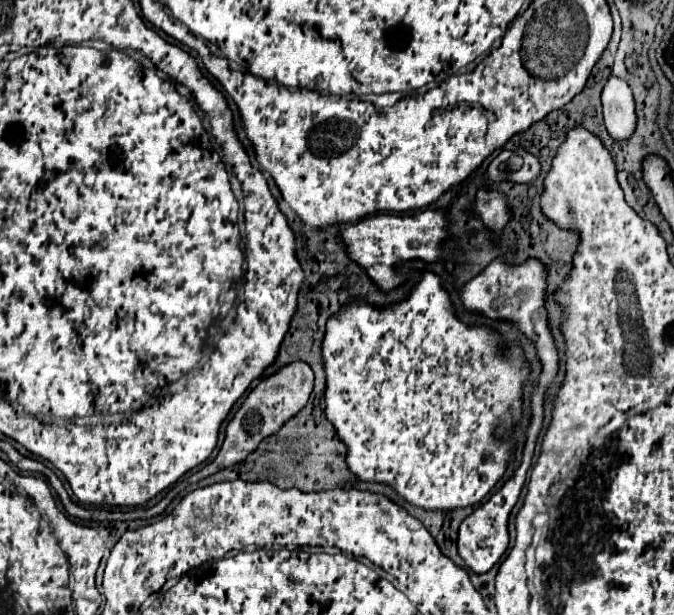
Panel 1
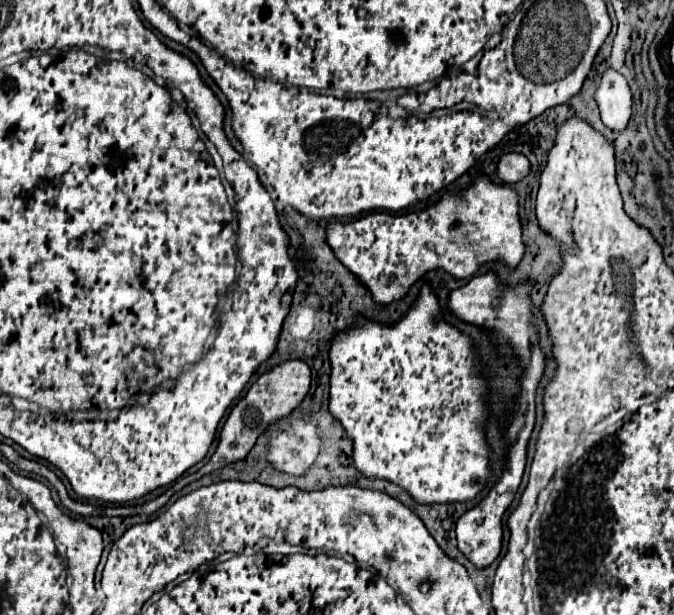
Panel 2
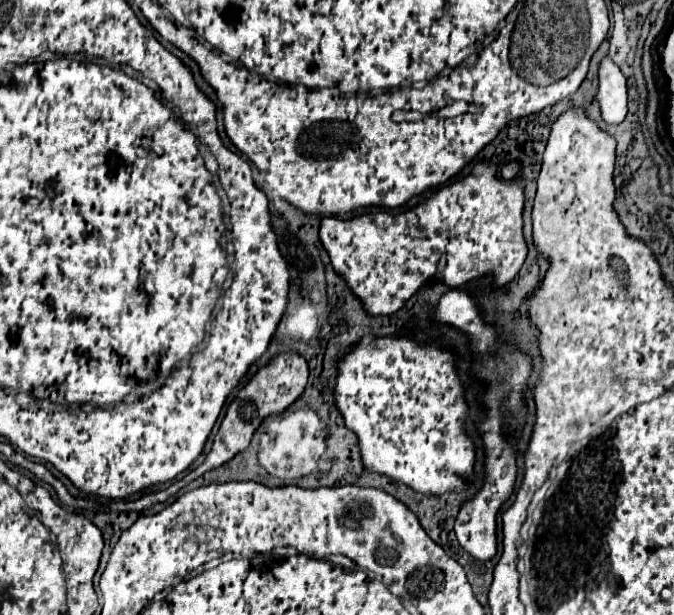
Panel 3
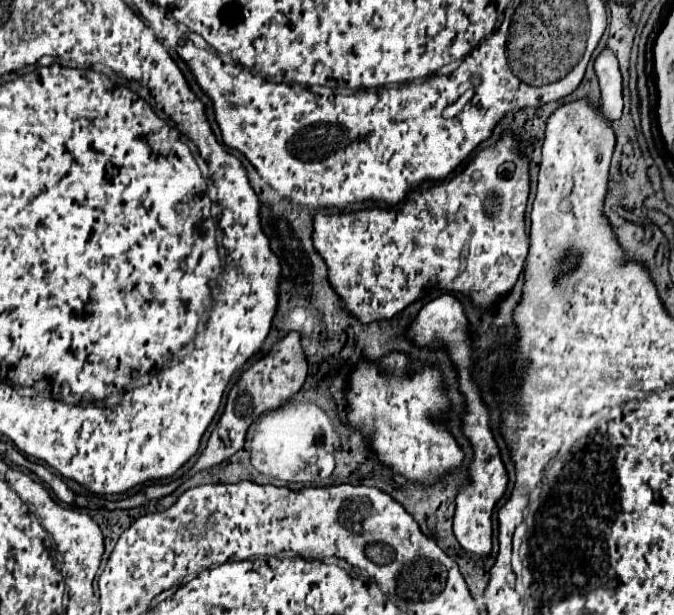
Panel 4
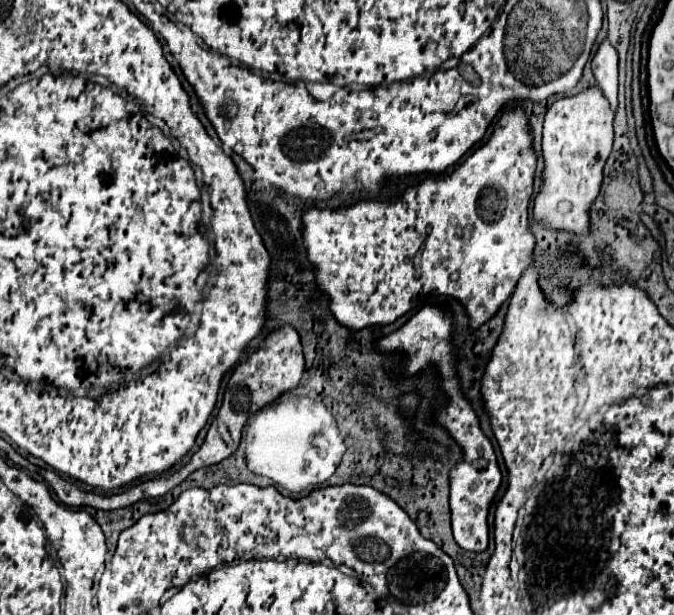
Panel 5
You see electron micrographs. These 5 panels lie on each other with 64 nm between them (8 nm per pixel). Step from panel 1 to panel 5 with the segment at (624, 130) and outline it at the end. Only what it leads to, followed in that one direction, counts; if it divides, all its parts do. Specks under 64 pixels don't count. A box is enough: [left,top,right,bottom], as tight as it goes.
[592,40,618,112]

